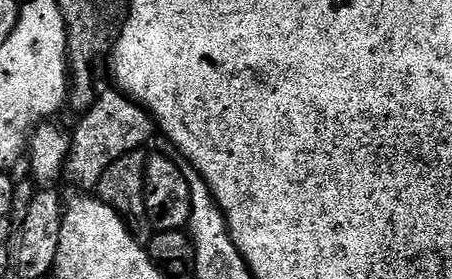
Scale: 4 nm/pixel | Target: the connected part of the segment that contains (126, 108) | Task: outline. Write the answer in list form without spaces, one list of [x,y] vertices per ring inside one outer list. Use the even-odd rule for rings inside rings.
[[[110,90],[111,92],[100,91],[96,95],[93,106],[89,111],[82,113],[78,117],[79,125],[72,131],[69,136],[69,151],[67,154],[67,162],[65,165],[66,179],[71,179],[79,190],[95,190],[98,189],[101,178],[105,174],[105,170],[109,170],[109,166],[113,166],[113,162],[117,162],[117,158],[125,158],[125,154],[140,151],[151,140],[151,135],[156,135],[157,125],[151,119],[151,113],[147,109],[141,107],[137,101],[132,100],[130,96],[118,90]]]

